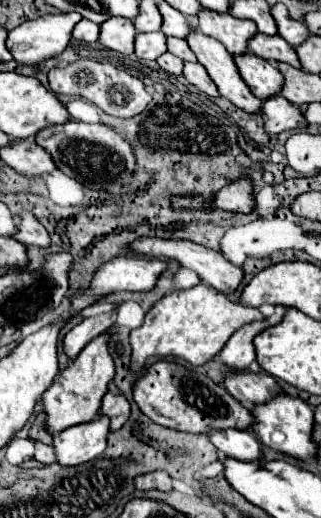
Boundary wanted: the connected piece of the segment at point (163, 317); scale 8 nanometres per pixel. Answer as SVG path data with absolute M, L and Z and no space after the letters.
M199 283L197 287L185 291L173 291L161 297L145 315L141 327L131 331L131 361L133 369L139 371L149 359L161 359L167 355L181 357L191 365L203 365L213 359L229 341L229 337L251 321L261 321L259 309L245 307L241 303L229 301L225 295L213 291L209 285Z

